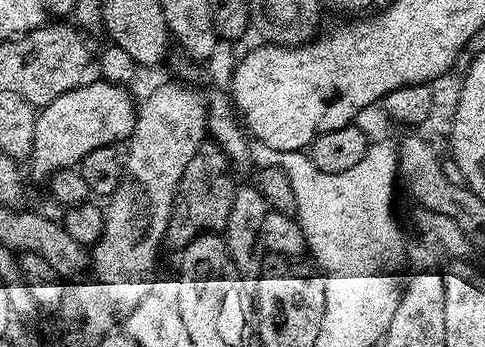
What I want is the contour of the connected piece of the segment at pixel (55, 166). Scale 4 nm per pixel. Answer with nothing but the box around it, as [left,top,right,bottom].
[29,79,137,177]

